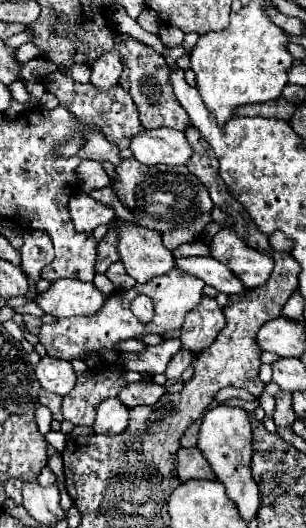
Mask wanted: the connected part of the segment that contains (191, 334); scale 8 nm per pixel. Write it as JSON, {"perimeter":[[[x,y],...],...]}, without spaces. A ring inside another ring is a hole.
{"perimeter":[[[202,296],[202,302],[198,304],[198,308],[186,314],[182,336],[180,336],[182,350],[190,350],[192,354],[196,354],[196,352],[202,352],[204,348],[210,348],[210,344],[216,340],[224,324],[226,320],[216,300]]]}

